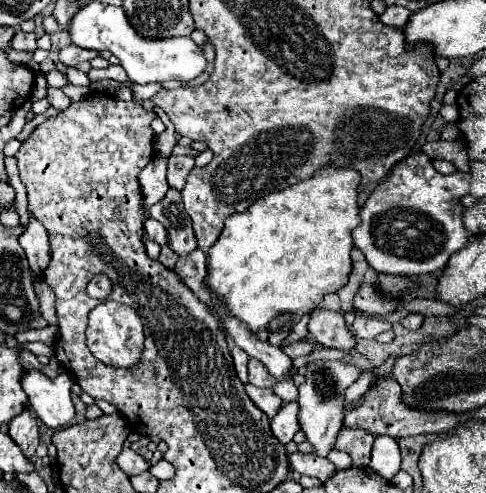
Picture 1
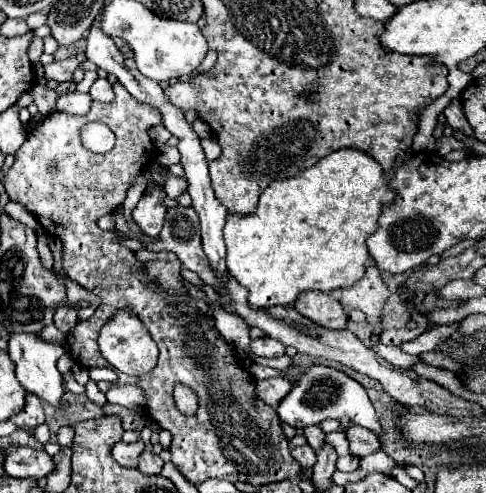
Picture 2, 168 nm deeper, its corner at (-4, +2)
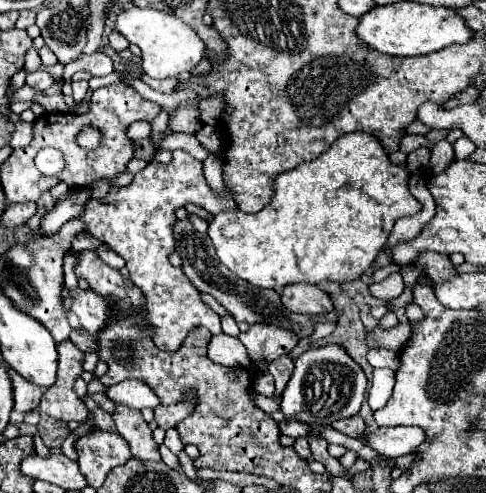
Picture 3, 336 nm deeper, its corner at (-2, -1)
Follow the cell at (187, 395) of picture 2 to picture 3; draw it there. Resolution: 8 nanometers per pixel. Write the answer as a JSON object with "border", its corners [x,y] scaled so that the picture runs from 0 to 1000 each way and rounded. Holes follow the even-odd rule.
{"border":[[[379,815],[358,819],[358,824],[325,824],[325,828],[317,832],[317,852],[321,852],[321,860],[325,860],[329,868],[346,872],[346,868],[358,868],[374,848],[383,848],[395,828],[399,828],[399,824],[379,819]]]}

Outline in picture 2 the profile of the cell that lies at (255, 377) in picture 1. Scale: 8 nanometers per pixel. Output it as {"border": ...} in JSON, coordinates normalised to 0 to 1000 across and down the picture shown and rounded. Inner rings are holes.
{"border":[[[543,684],[543,688],[523,688],[514,692],[514,712],[527,720],[527,724],[543,724],[543,728],[564,728],[564,724],[580,724],[588,712],[588,704],[568,692],[568,688],[556,688],[556,684]]]}

